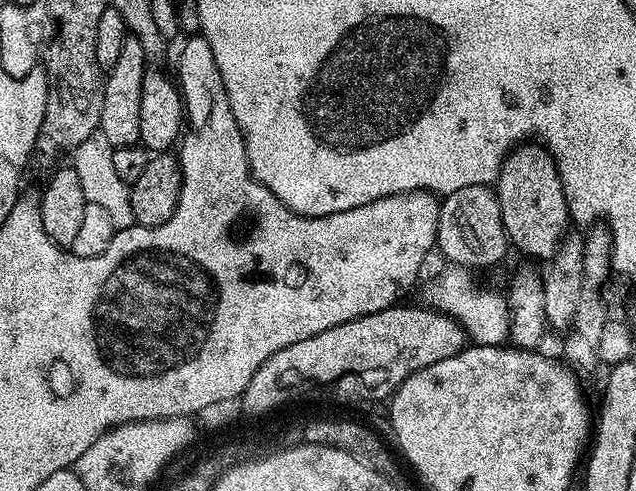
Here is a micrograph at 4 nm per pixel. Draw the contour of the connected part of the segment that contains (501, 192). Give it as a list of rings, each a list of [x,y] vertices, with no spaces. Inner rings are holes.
[[[523,144],[514,147],[502,162],[502,171],[498,174],[496,193],[500,204],[500,216],[506,229],[506,237],[509,238],[511,247],[530,258],[553,259],[554,253],[562,245],[563,238],[568,233],[571,225],[570,210],[566,207],[566,197],[560,184],[560,172],[552,160],[549,150],[545,145]]]

